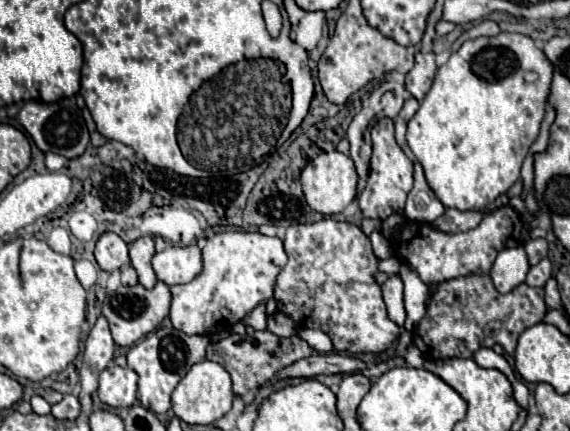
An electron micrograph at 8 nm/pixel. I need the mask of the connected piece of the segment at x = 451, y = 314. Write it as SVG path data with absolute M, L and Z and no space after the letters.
M466 276L438 284L428 300L426 314L420 320L414 346L432 358L472 358L480 348L492 348L500 344L510 356L514 356L520 334L542 322L546 314L544 288L532 288L528 284L516 286L508 294L500 294L490 276Z

